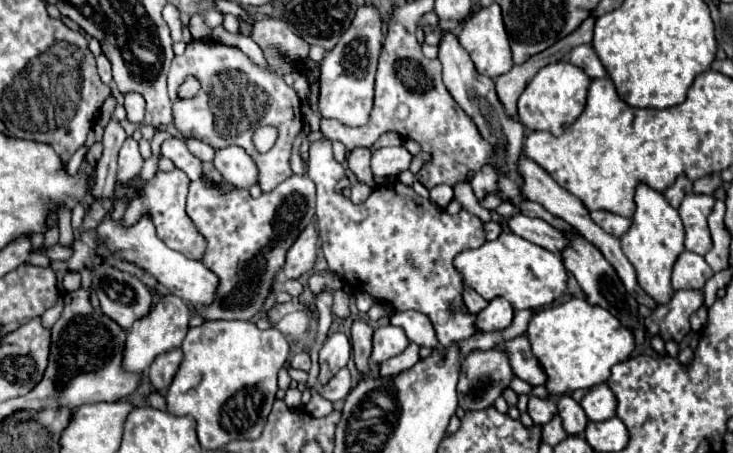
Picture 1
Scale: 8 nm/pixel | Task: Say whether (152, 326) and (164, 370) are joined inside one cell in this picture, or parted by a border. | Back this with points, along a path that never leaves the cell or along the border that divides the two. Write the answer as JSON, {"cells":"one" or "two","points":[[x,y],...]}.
{"cells":"two","points":[[146,373],[148,368],[150,368],[150,366],[153,364],[153,361],[159,355],[167,353],[167,351],[173,351],[173,349],[181,348]]}

